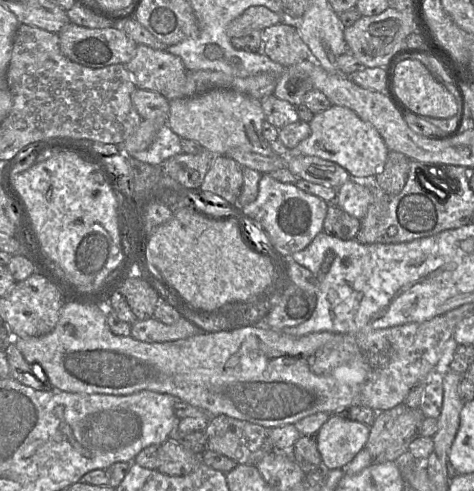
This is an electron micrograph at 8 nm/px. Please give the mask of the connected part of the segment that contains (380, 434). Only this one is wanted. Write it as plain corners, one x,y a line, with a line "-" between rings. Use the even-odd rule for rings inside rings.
404,403
376,413
376,417
369,427
369,436
365,444
372,463
395,462
399,456
408,452
409,444
419,435
423,418
424,415
419,408
410,408

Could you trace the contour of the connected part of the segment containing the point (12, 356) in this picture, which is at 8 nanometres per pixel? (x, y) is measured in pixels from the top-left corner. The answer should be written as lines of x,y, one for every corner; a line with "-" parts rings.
14,342
5,348
10,377
36,390
48,391
53,388
46,373
38,363
28,363

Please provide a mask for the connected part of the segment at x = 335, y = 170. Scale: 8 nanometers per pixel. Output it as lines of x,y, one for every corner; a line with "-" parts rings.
317,156
292,157
288,161
287,168
298,178
335,189
351,179
343,167

